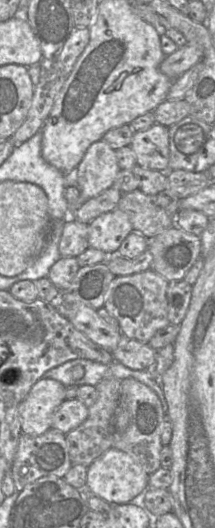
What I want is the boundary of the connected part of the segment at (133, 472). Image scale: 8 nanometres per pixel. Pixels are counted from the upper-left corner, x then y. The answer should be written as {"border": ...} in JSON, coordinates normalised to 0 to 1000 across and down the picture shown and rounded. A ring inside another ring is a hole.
{"border":[[[502,850],[405,884],[400,928],[516,955],[586,955],[693,922],[693,900],[595,858]]]}

